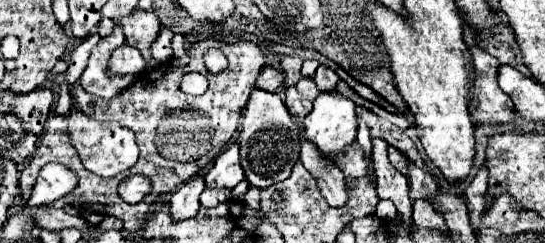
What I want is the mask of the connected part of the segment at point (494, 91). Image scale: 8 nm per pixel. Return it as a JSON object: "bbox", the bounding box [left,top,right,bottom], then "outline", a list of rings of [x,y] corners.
{"bbox":[470,45,514,125],"outline":[[[478,45],[470,47],[474,59],[474,87],[470,113],[474,125],[508,125],[514,119],[514,103],[498,87],[498,67],[500,61],[488,55]]]}

